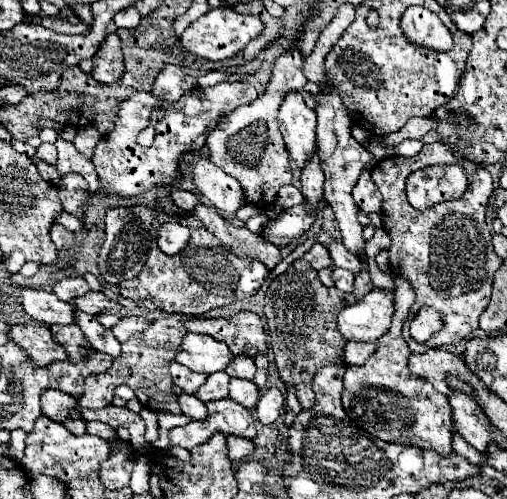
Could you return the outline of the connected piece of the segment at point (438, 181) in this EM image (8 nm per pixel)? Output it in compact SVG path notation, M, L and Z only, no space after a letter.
M461 162L437 164L413 172L407 178L407 200L425 210L443 200L461 198L467 188L467 172Z

